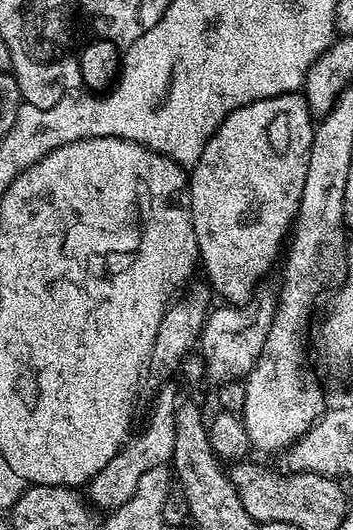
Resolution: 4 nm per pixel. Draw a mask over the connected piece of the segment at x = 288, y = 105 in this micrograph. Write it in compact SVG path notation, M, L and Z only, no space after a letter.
M302 92L282 93L276 97L266 97L260 101L250 101L248 105L242 105L239 109L234 109L231 114L221 122L215 134L207 141L207 146L203 148L203 154L201 154L198 161L195 162L193 168L190 170L189 208L191 210L193 231L195 232L197 247L199 248L201 269L207 272L207 277L211 280L212 287L227 300L224 302L226 302L228 306L242 307L248 304L248 302L256 296L255 288L258 287L259 280L270 271L271 264L273 264L275 260L277 260L276 262L280 260L281 250L288 240L289 230L292 228L295 215L299 212L299 200L305 191L305 171L309 171L309 151L311 150L314 134L315 125L313 124L313 114Z

